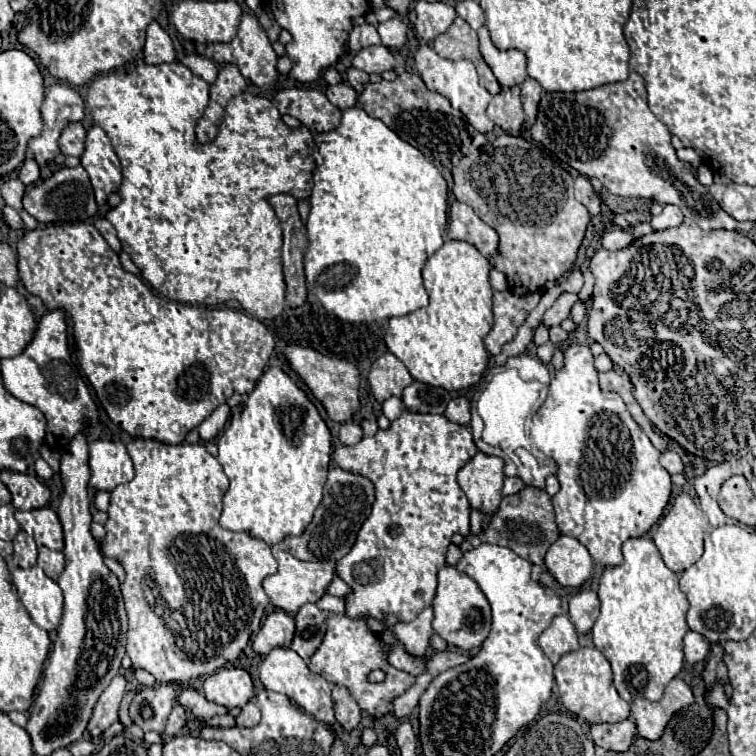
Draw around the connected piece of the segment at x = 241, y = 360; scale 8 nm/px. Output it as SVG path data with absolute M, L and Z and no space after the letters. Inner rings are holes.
M65 222L65 224L47 224L43 228L35 228L35 230L23 230L19 242L17 242L17 266L19 266L19 276L23 286L27 288L27 292L39 296L43 300L43 304L49 310L63 310L69 312L71 320L73 320L73 336L77 342L77 358L79 364L83 368L83 372L87 374L91 386L95 388L95 394L101 402L101 406L107 410L109 418L123 428L125 432L129 432L131 436L139 436L139 438L151 438L151 440L159 440L165 444L179 444L185 440L185 434L193 428L197 428L219 404L223 404L229 396L233 396L235 392L239 394L249 394L249 390L253 390L253 386L257 384L259 376L265 372L267 362L271 358L275 340L271 336L271 332L267 330L267 326L263 322L259 322L257 318L251 318L243 312L235 312L229 308L205 308L205 306L187 306L181 302L171 302L165 300L161 296L155 296L151 292L149 286L145 286L141 282L141 278L137 278L135 274L129 274L121 268L119 264L119 256L109 248L109 244L105 242L105 238L99 234L99 230L91 224L83 224L83 222Z

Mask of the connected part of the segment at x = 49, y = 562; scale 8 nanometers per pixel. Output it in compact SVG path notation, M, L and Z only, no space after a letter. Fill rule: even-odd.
M41 546L39 548L39 562L37 564L45 570L45 574L49 578L57 580L59 574L63 572L63 568L65 568L65 556L59 550L49 550L49 548Z

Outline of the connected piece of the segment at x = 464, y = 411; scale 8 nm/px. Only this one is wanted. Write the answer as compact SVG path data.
M453 398L445 410L445 418L455 424L469 424L471 412L469 412L469 400L467 398Z

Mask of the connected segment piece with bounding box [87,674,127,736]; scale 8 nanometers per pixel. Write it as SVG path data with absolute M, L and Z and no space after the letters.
M117 674L111 680L111 684L103 690L103 694L99 696L95 710L93 710L93 716L89 720L89 726L87 726L93 736L101 734L105 728L109 728L117 720L117 708L119 708L123 694L125 694L125 686L127 686L125 676Z

